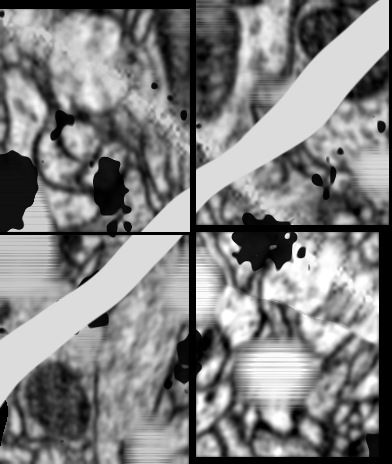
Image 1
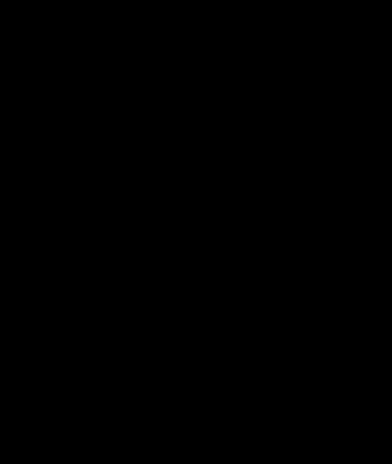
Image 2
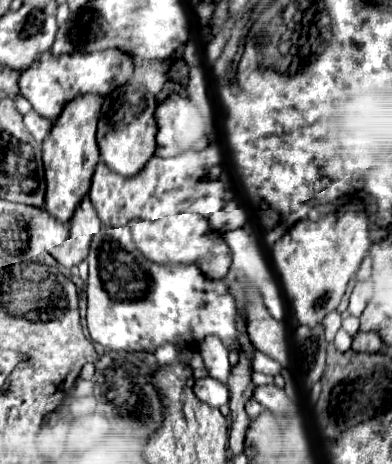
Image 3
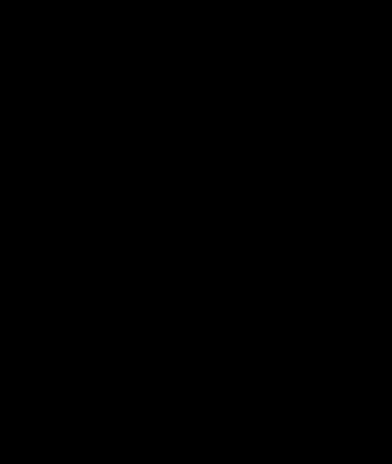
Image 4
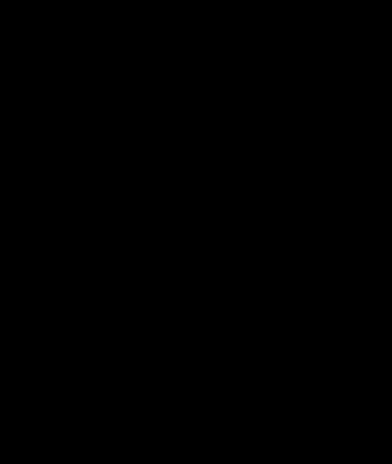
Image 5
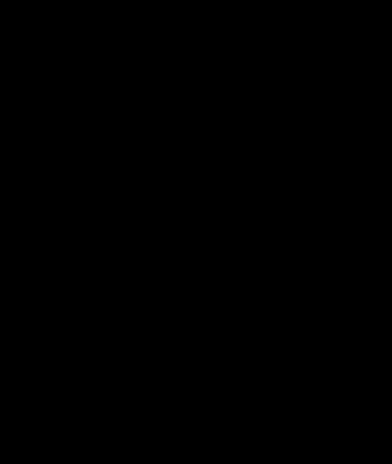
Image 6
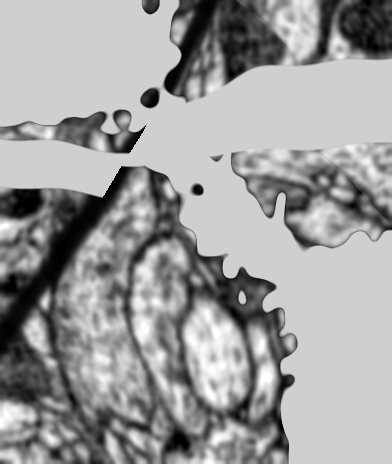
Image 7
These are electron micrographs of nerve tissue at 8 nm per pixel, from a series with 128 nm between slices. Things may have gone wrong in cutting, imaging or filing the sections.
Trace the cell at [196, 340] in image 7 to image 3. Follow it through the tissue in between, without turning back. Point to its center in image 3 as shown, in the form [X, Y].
[174, 237]

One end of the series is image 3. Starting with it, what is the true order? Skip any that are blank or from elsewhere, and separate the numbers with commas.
3, 1, 7

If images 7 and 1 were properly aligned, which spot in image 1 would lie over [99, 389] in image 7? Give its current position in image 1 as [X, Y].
[121, 401]

